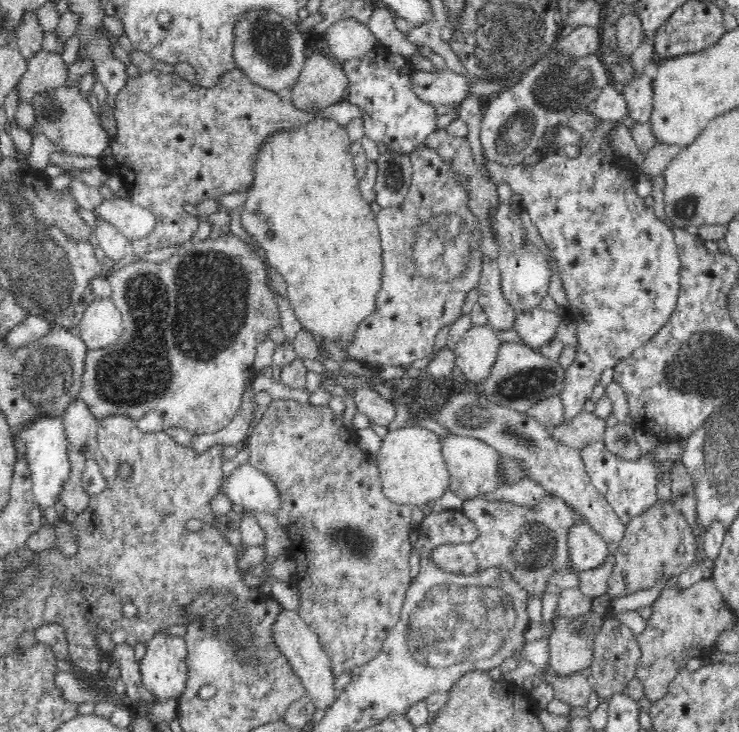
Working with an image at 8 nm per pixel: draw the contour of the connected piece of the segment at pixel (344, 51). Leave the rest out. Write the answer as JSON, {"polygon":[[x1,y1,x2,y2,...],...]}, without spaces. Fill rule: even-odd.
{"polygon":[[346,18,335,22,323,35,328,43,332,58,341,64,351,59,364,59,373,48,378,46,377,38,368,28,355,18]]}

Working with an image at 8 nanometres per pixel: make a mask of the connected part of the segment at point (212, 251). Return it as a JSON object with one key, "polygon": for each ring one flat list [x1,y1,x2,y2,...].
{"polygon":[[229,232,220,234,216,239,205,237,202,241,188,241,178,252,159,263,136,259,115,270,108,278,111,286,110,299,121,312,124,332,114,344,99,352,87,351,86,358,83,359,82,386,79,387,79,396,89,406,91,413,97,419,120,414,135,421,140,420,146,412,156,412,162,417,166,428,180,426,180,428,188,428,194,434,212,434,212,432,226,428,236,416,236,412,240,410,244,388,247,387,250,380,255,380,255,375,258,373,253,367,258,344,268,340,269,331,281,324,278,305,266,282,265,266,264,260,252,251,250,245]]}

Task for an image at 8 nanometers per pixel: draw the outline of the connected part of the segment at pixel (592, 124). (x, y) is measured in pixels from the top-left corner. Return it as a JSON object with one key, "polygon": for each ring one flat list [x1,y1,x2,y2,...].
{"polygon":[[584,110,574,114,568,118,566,125,574,129,577,133,581,134,581,143,578,145,581,149,579,155,575,158,570,158,568,155,563,154,562,151,556,153,548,153,541,155,540,160,535,165,523,165,523,163,516,166,504,166,497,162,492,162,485,157,485,167,494,180,496,186,502,183,510,185,512,192,518,194,522,198,522,205,526,208,532,222,536,224,544,244,548,246,551,256,555,259,558,266,559,276,563,282,566,296,570,304,566,306,566,310,570,310,570,322,574,322,574,330,578,331,577,346,574,362,569,365,564,372,564,382,562,382,561,401,563,402,563,409,565,422,572,420,574,416,580,414,584,410,586,400,592,394,592,389,598,382,600,382,600,374,604,372,605,368,614,367,618,361,626,358,634,352,634,350,643,346,650,338,657,334,673,313,676,302,679,299,680,290,680,266,681,260,678,253,678,247,675,243,675,236,673,230,665,225,665,221,660,220,654,212,652,207,644,205,644,199,640,198,635,191,635,184,639,174,638,166,626,163,620,160,619,156,615,154,610,146,609,133,616,124,621,122,602,122,592,115,592,110]]}

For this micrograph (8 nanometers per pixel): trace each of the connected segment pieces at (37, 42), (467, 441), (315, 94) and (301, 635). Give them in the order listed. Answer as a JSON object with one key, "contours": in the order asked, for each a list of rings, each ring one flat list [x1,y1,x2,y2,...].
{"contours":[[[37,11,26,12,16,31,15,42,13,43,28,61,41,50,44,32,37,19]],[[454,434,442,437,442,457,450,473,449,489,462,500,484,495,501,487,498,473,500,456,494,447,472,437]],[[312,53,308,55,297,84,292,88,291,104,297,109,306,111,324,110,346,100,347,87,350,81,342,69,342,65,334,64,333,60,325,54]],[[280,610,273,627,274,645,287,657,291,668,302,681,306,698,312,700,316,707,327,710,336,701,339,692,334,689,335,676,332,673,331,659,322,649,318,635,312,632,310,625,300,616,299,612]]]}

